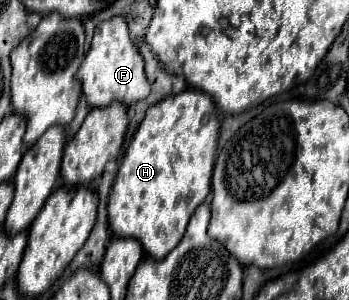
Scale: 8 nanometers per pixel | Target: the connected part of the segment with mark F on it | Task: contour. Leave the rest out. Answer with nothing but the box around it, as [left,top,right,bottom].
[78,17,150,107]

